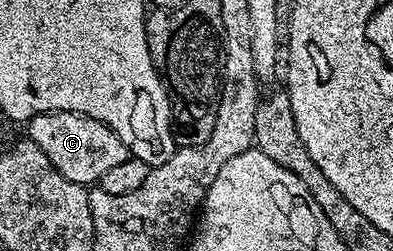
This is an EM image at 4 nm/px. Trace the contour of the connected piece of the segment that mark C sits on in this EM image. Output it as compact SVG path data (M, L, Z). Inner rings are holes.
M42 113L28 124L29 139L45 152L53 166L68 180L85 186L97 183L104 172L132 157L130 149L104 123L80 113Z

